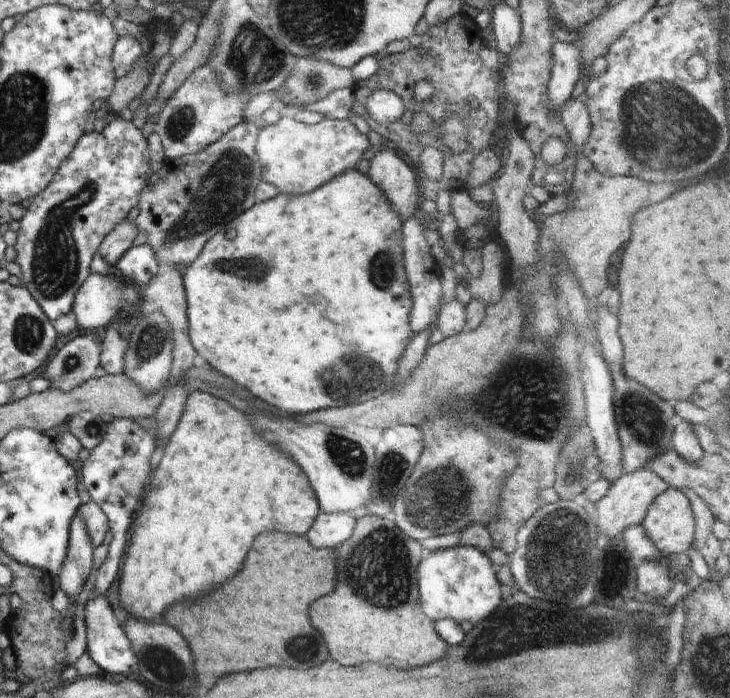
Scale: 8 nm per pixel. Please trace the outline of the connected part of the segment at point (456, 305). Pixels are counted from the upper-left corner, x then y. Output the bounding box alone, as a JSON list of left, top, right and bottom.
[428,297,466,345]

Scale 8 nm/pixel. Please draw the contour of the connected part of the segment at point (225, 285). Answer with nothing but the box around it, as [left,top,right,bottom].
[184,168,415,416]

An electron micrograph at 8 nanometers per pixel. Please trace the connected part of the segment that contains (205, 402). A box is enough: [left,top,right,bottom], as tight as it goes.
[119,391,321,621]

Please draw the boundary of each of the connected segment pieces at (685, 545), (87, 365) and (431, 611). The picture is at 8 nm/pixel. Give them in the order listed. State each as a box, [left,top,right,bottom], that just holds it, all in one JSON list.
[[642,487,696,557],[46,333,102,393],[417,543,501,625]]

